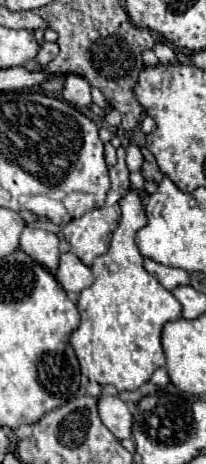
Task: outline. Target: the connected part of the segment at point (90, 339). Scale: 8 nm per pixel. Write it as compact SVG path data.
M128 191L120 207L122 217L110 249L96 257L90 267L96 281L80 293L78 311L82 321L70 335L70 343L84 377L96 379L100 385L114 385L118 391L132 391L146 383L158 367L164 367L166 357L160 345L160 331L164 323L180 317L182 305L142 267L142 255L134 243L136 231L146 225L140 197Z

